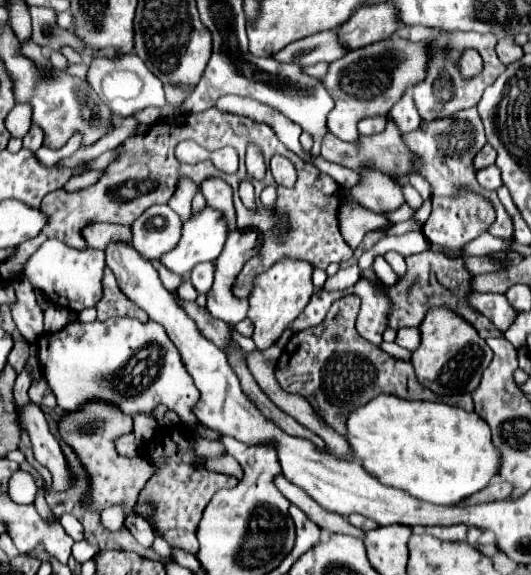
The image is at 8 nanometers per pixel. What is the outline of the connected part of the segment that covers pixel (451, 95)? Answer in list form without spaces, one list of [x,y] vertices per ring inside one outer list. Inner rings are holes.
[[[460,30],[438,32],[432,40],[428,40],[428,54],[430,54],[428,74],[426,74],[424,82],[418,82],[416,86],[410,88],[410,94],[418,106],[422,120],[434,120],[436,116],[452,116],[454,112],[472,108],[480,102],[482,92],[488,86],[492,86],[492,82],[506,70],[506,66],[498,60],[498,56],[494,52],[496,42],[498,42],[498,38],[494,34],[476,34],[476,32],[460,32]],[[468,48],[478,50],[480,56],[484,58],[484,68],[474,78],[464,78],[458,68],[460,54],[464,54],[464,50],[468,50]]]

